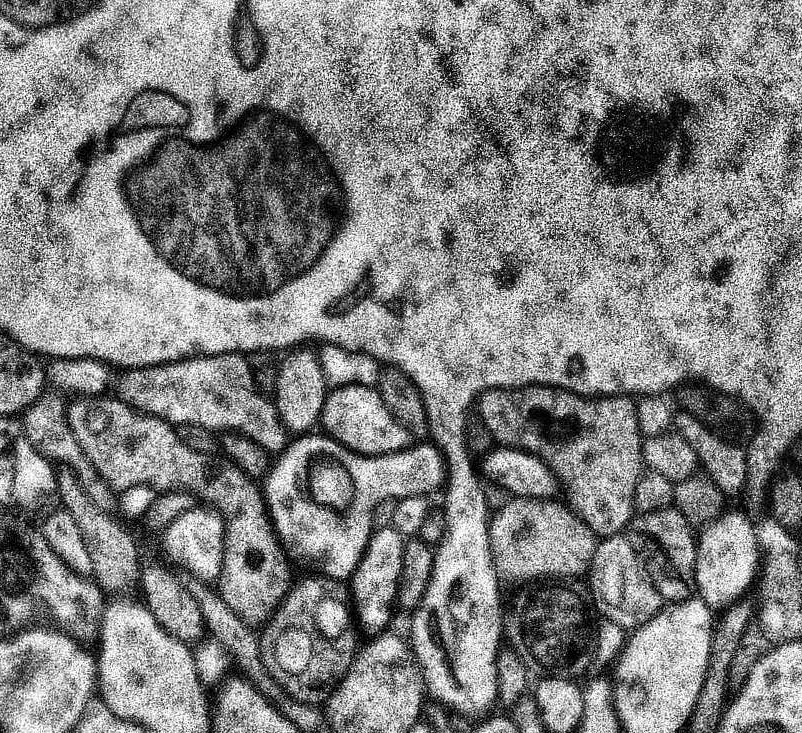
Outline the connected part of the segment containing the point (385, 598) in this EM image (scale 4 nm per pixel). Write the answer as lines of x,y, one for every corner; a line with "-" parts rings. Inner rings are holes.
393,527
377,529
368,544
367,552
359,570
350,581
352,606
357,625
361,626
365,637
375,638
389,631
396,611
400,582
403,576
406,539

